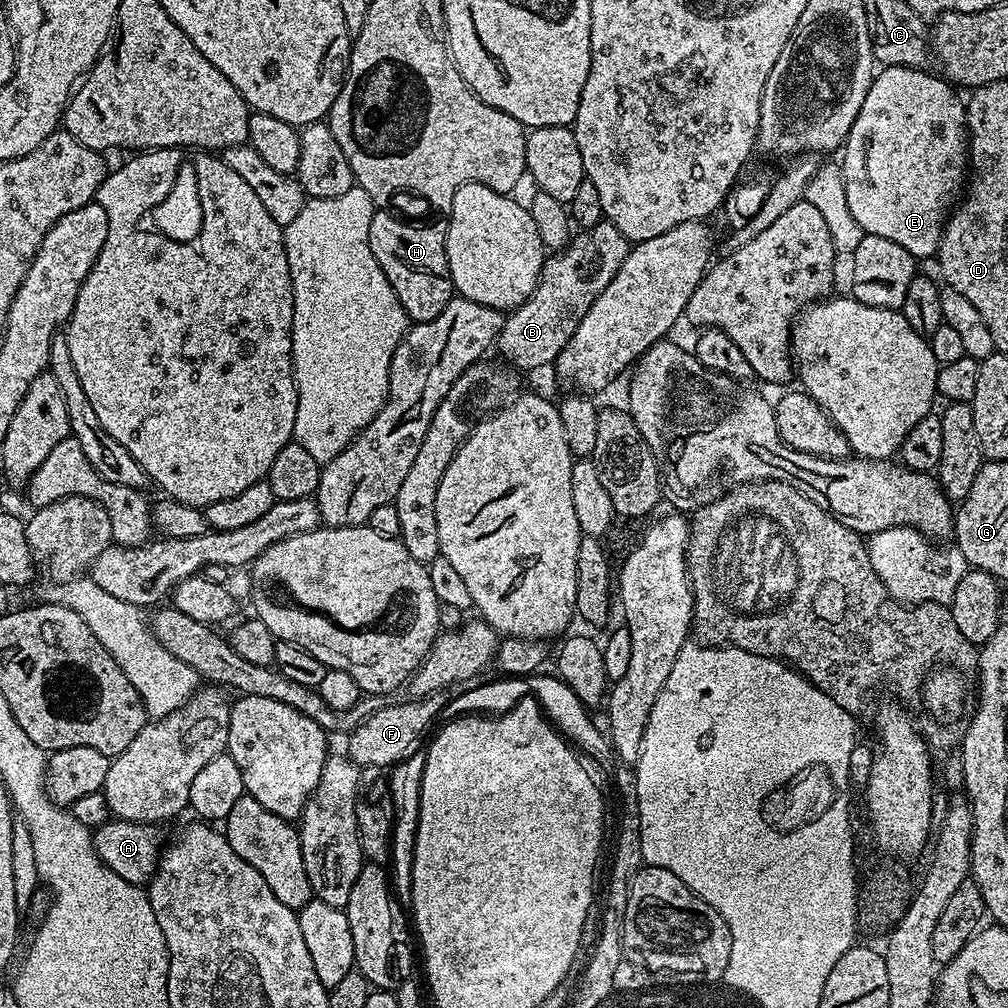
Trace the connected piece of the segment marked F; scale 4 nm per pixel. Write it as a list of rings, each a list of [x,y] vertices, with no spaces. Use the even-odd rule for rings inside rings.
[[[433,692],[427,698],[408,698],[405,704],[388,704],[385,708],[384,705],[377,707],[375,712],[371,712],[362,723],[347,733],[347,756],[364,770],[368,770],[368,768],[391,769],[401,760],[421,751],[422,745],[429,735],[428,727],[431,726],[435,716],[441,715],[445,703],[444,692]]]

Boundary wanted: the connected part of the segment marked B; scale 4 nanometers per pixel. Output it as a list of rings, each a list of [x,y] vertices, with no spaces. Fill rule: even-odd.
[[[603,219],[593,228],[577,231],[569,239],[567,248],[553,251],[544,261],[534,294],[530,294],[525,304],[507,313],[500,335],[496,337],[494,348],[504,355],[503,363],[516,370],[532,372],[555,362],[566,342],[574,338],[578,322],[586,318],[586,310],[590,310],[595,299],[618,274],[629,249],[630,242],[622,230]]]

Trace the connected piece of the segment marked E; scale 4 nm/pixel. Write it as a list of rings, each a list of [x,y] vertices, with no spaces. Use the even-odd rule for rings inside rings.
[[[884,66],[872,77],[870,90],[866,90],[866,98],[862,101],[862,110],[854,118],[850,126],[848,139],[842,145],[844,152],[844,173],[842,179],[846,186],[846,203],[850,206],[850,214],[854,214],[854,222],[869,236],[890,238],[890,242],[898,242],[902,250],[917,258],[937,255],[940,246],[940,234],[944,230],[945,221],[953,211],[958,197],[966,184],[966,173],[970,168],[968,154],[968,114],[963,99],[956,97],[957,89],[943,75],[931,76],[924,68],[907,68],[906,66]]]

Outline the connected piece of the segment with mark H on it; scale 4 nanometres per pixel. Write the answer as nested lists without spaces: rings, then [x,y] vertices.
[[[376,210],[372,214],[370,254],[374,254],[390,286],[394,286],[394,294],[398,294],[398,302],[402,302],[409,321],[438,318],[438,314],[446,310],[454,295],[452,275],[446,258],[445,229],[407,224],[406,221],[384,211],[388,210]]]

